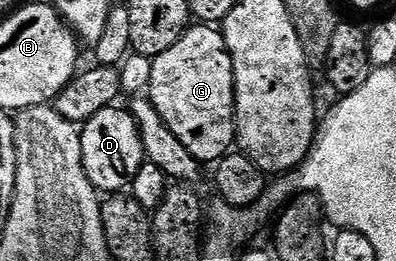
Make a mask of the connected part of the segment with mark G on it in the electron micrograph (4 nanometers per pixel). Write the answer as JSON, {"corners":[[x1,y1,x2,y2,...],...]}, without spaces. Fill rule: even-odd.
{"corners":[[209,24,194,25,171,48,154,58,147,97,167,124,167,128,175,132,179,144,183,144,183,148,187,148,187,152,191,152,191,156,195,156,198,162,216,164,234,149,233,61,225,47,225,35,220,29]]}

